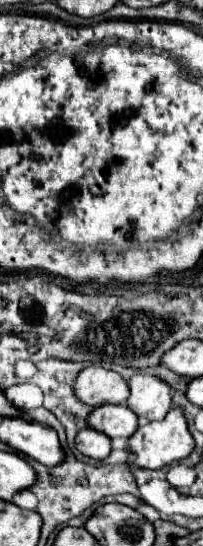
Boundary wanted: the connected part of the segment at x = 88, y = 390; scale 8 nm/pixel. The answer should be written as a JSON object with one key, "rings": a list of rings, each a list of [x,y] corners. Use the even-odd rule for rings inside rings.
{"rings":[[[89,366],[79,372],[75,394],[87,406],[103,406],[103,404],[121,404],[129,396],[127,382],[113,370],[105,370],[99,366]]]}

